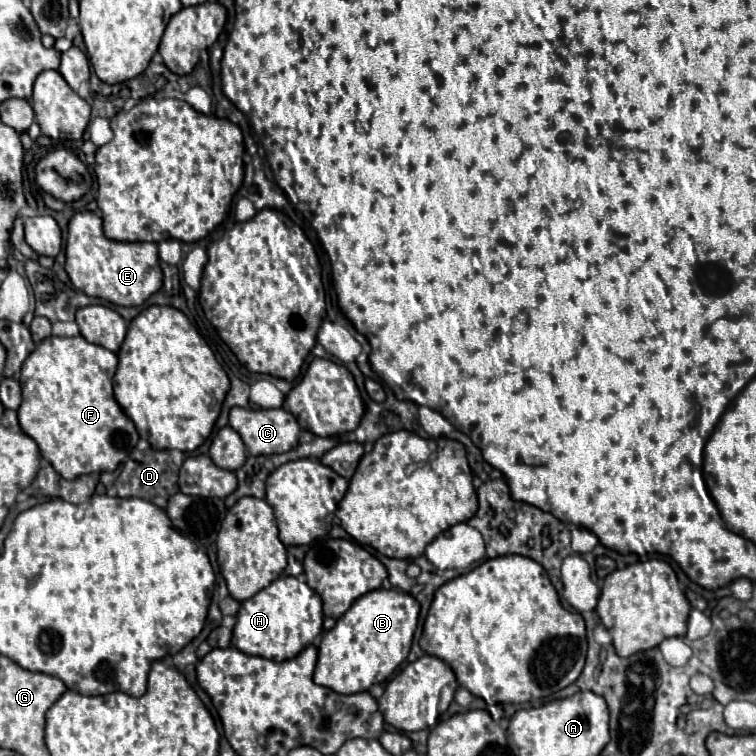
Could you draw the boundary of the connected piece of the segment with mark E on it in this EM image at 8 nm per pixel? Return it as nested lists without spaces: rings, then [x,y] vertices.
[[[77,212],[69,222],[65,270],[73,286],[87,296],[103,298],[119,306],[141,306],[161,288],[163,274],[155,242],[117,242],[103,234],[101,216],[95,212]]]

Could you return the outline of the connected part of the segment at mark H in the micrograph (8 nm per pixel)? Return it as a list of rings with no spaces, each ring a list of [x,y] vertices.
[[[283,574],[273,584],[257,592],[253,598],[241,602],[231,642],[245,654],[281,662],[295,658],[321,632],[323,632],[323,610],[319,594],[313,592],[303,580]]]

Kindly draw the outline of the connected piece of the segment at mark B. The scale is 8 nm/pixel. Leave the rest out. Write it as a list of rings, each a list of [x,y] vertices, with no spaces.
[[[373,590],[357,598],[335,626],[323,632],[313,680],[337,694],[355,694],[385,682],[407,658],[419,620],[419,602],[399,590]]]

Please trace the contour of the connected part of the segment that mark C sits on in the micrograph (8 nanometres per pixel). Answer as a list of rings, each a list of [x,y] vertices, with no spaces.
[[[235,406],[229,412],[229,426],[243,438],[247,452],[253,456],[281,454],[281,452],[287,452],[299,444],[301,428],[299,428],[295,416],[283,408],[263,410],[263,408],[239,408],[239,406]]]

